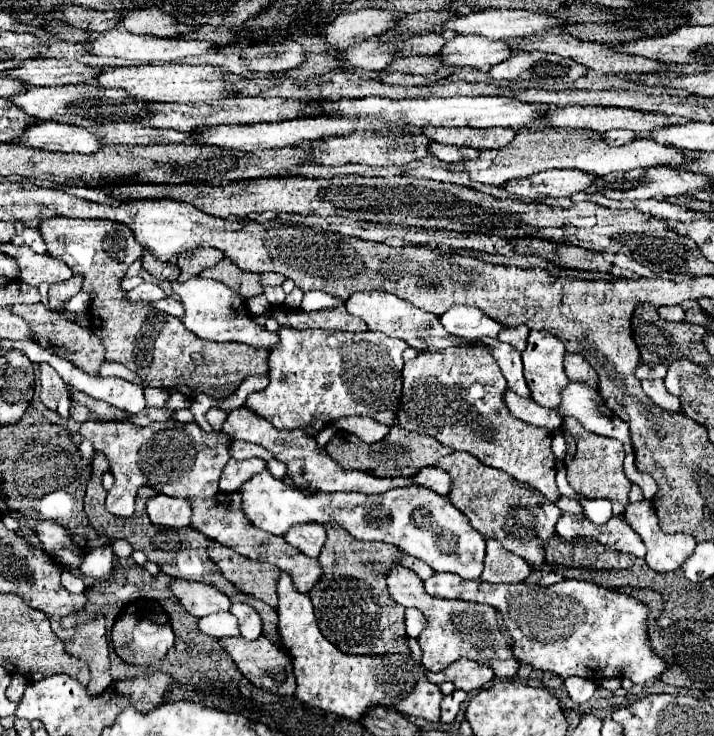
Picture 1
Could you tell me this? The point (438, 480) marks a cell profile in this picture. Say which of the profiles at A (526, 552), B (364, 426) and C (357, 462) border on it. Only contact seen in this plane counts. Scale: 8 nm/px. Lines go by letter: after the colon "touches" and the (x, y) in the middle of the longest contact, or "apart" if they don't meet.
A: touches (449, 475)
B: apart
C: touches (423, 468)

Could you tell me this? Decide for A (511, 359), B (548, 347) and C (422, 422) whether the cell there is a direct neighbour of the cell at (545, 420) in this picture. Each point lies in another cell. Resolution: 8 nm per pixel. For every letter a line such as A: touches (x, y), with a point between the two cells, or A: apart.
A: touches (517, 393)
B: touches (541, 404)
C: touches (518, 417)

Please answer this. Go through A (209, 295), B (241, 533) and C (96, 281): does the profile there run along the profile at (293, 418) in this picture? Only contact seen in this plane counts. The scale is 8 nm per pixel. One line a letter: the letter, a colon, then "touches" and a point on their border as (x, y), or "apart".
A: touches (277, 342)
B: apart
C: touches (267, 361)

